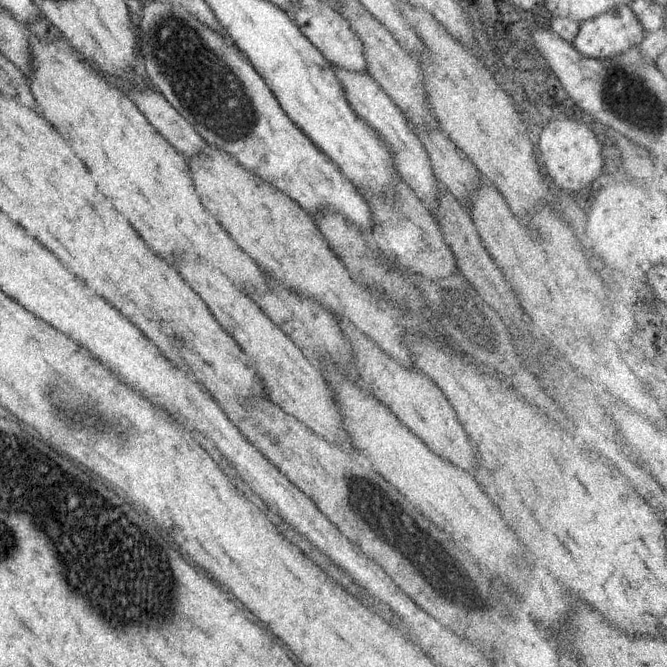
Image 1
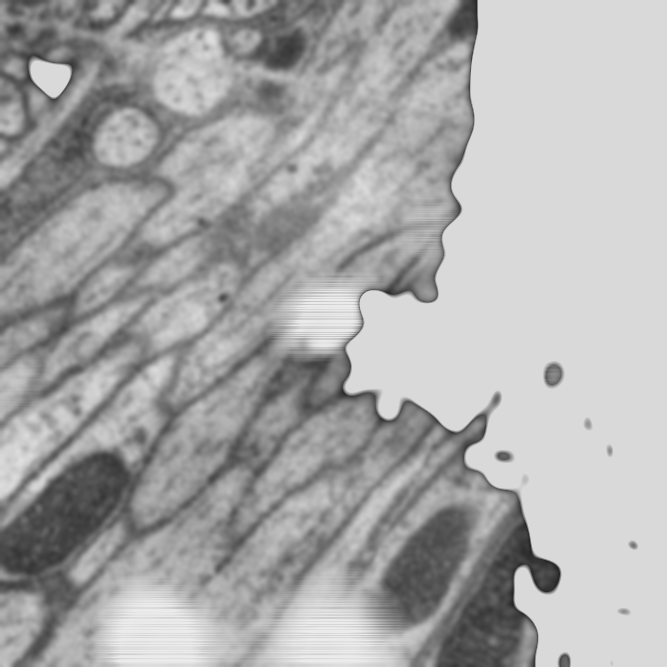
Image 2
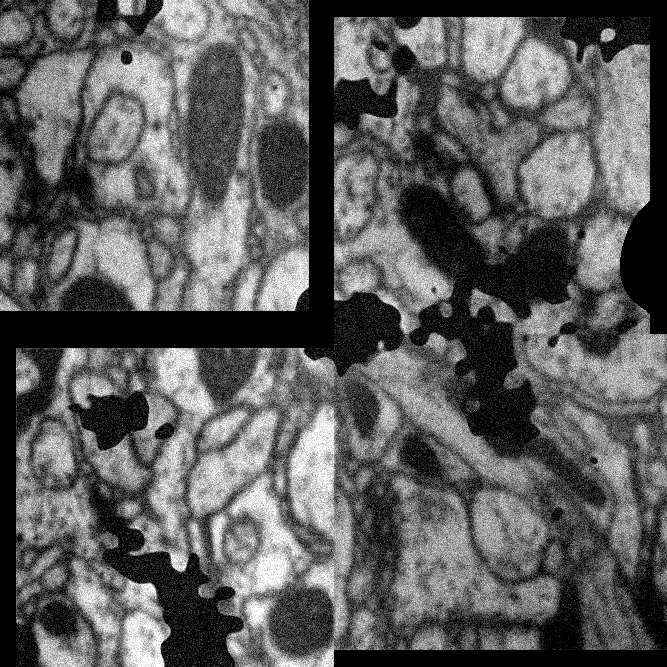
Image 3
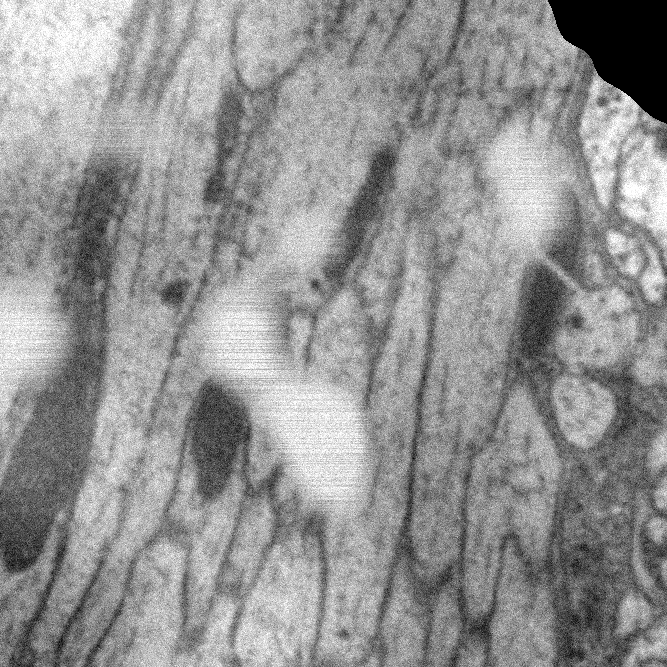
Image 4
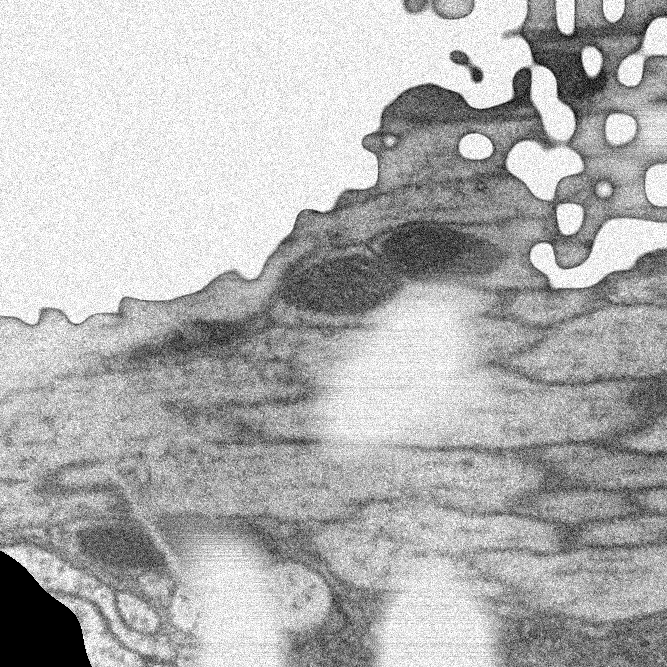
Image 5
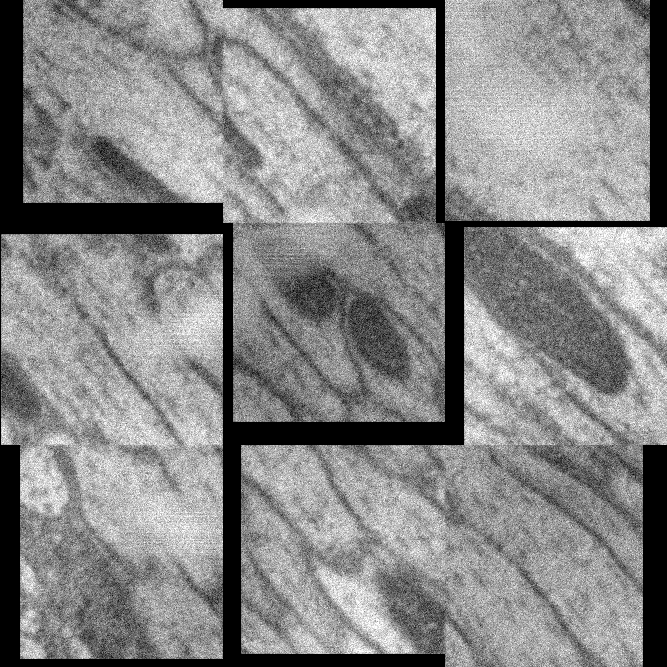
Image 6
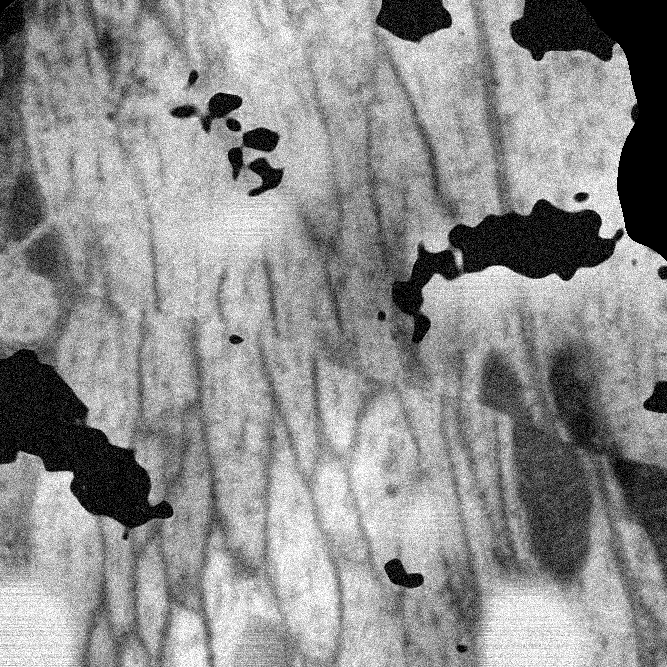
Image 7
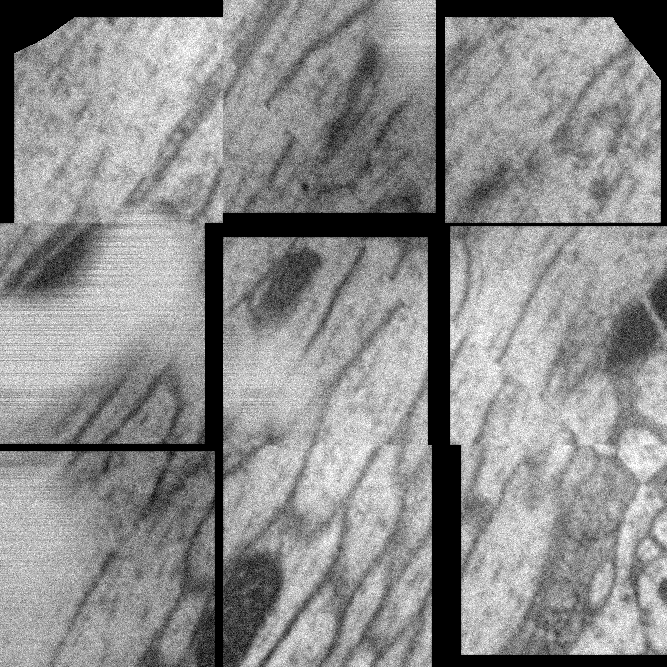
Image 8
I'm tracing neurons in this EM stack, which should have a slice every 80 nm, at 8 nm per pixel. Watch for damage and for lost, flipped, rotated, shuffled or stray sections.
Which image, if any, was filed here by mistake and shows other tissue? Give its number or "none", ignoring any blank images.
3

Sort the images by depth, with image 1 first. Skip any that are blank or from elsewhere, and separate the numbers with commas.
1, 2, 7, 8, 6, 4, 5

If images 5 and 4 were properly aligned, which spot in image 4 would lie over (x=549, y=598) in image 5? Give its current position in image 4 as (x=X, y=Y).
(x=534, y=654)

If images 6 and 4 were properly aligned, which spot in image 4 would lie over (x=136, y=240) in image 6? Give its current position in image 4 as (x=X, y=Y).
(x=361, y=238)

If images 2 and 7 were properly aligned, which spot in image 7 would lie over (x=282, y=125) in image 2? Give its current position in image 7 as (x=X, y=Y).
(x=73, y=261)

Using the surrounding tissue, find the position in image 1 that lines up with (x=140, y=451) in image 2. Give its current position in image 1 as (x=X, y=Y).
(x=253, y=154)

